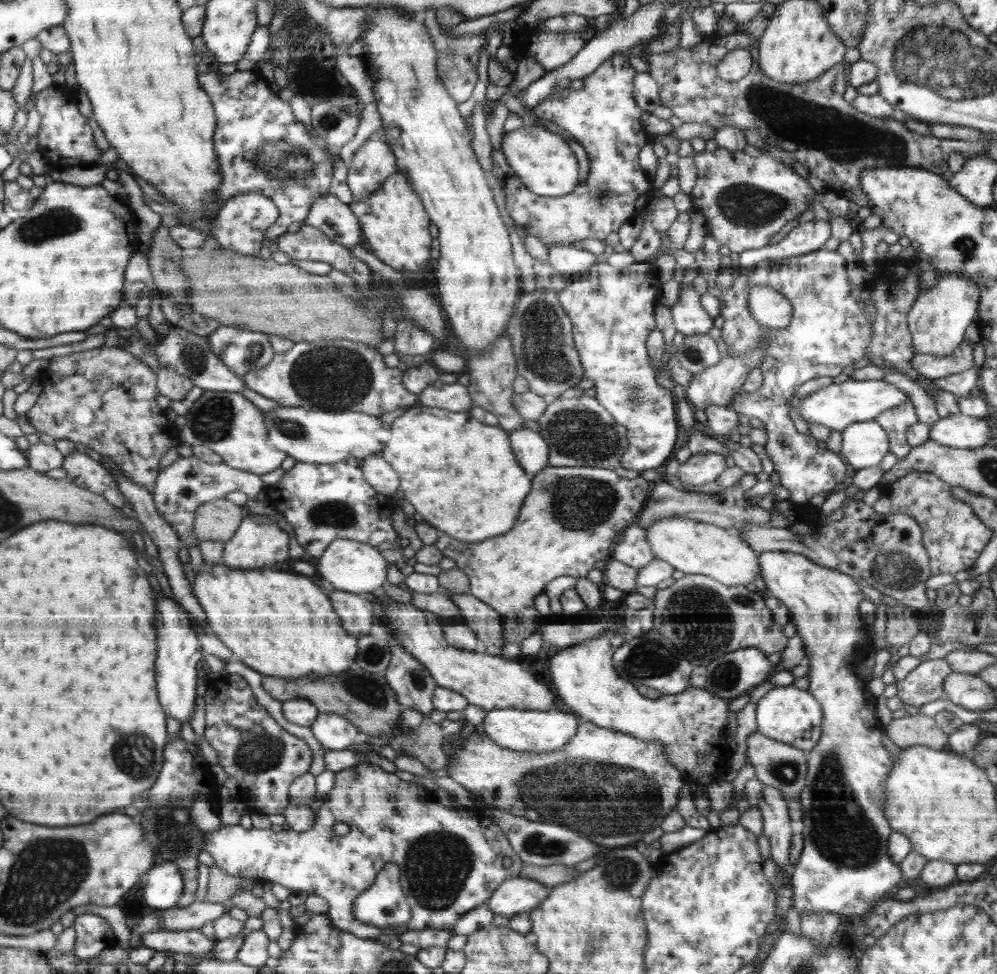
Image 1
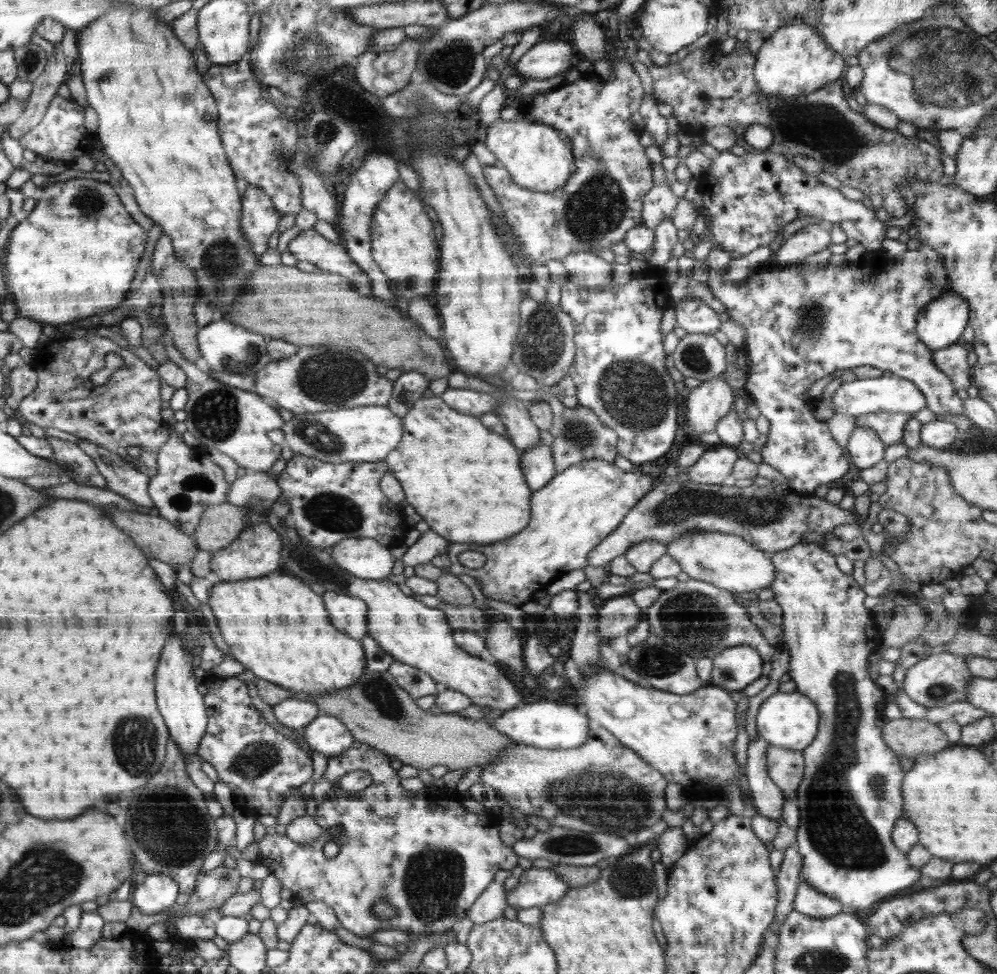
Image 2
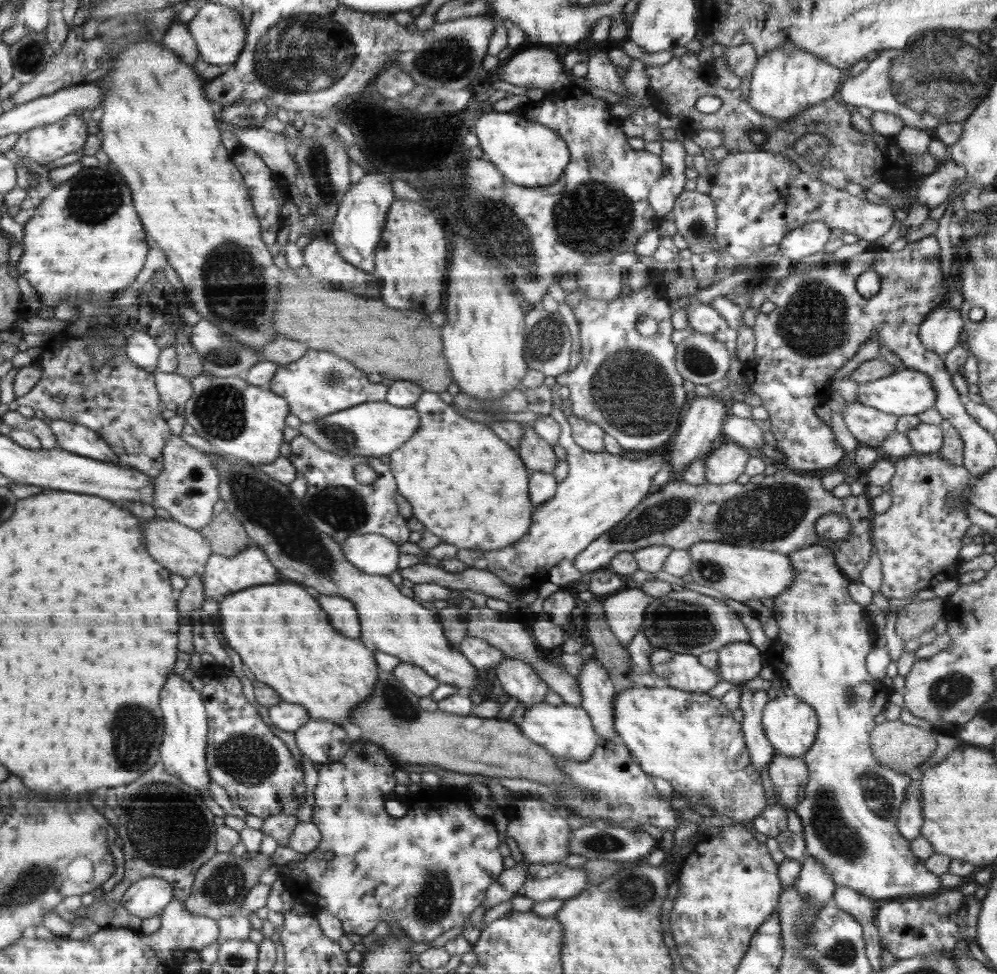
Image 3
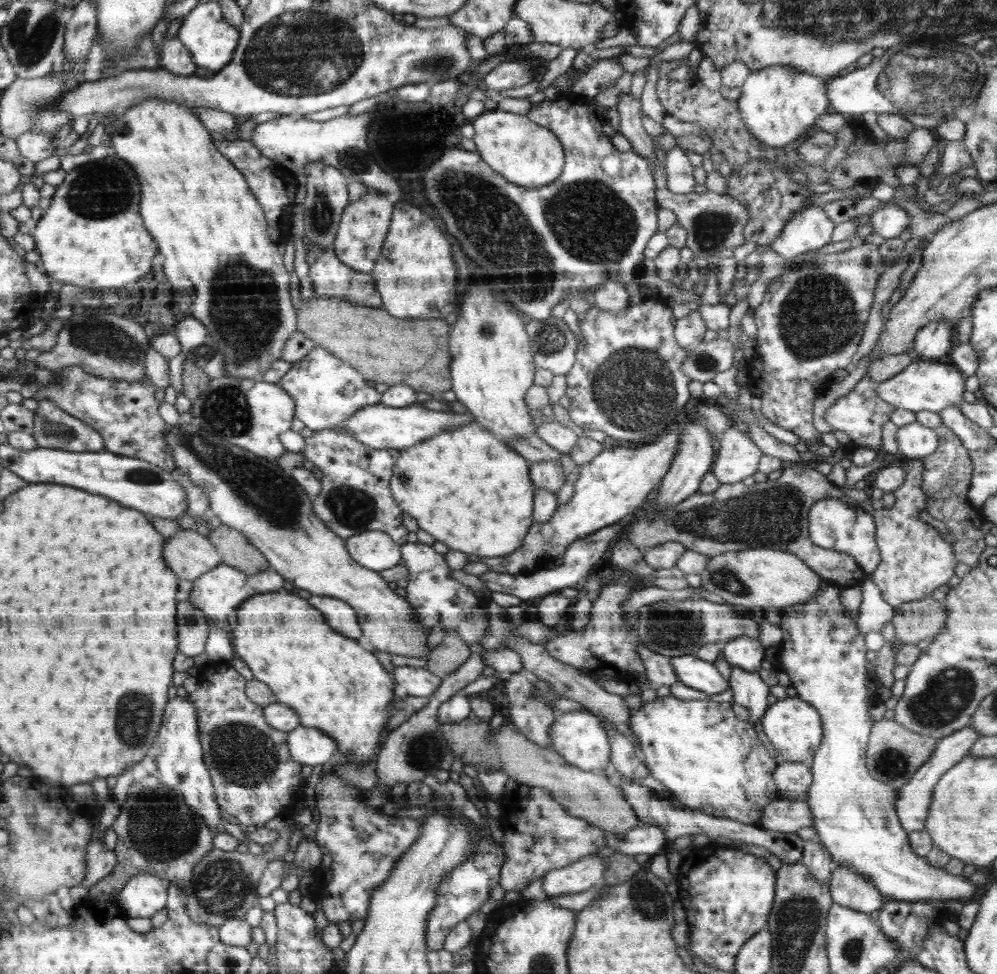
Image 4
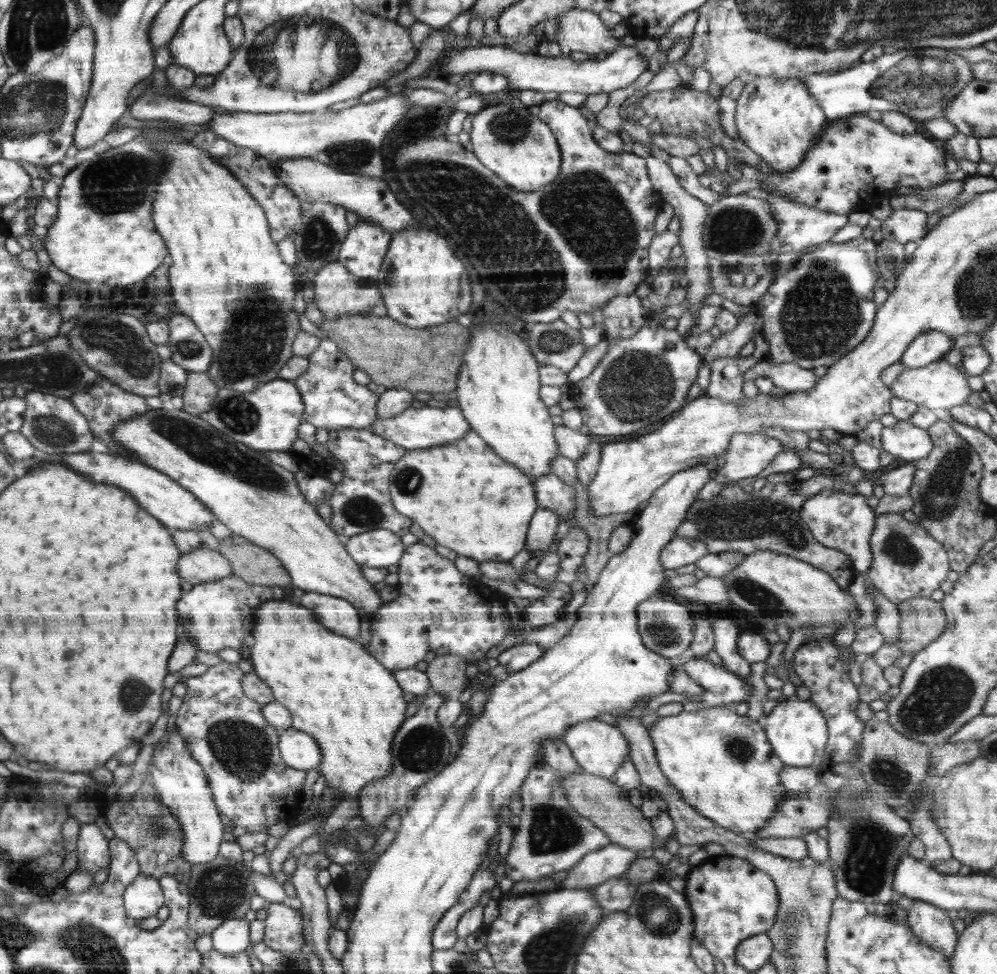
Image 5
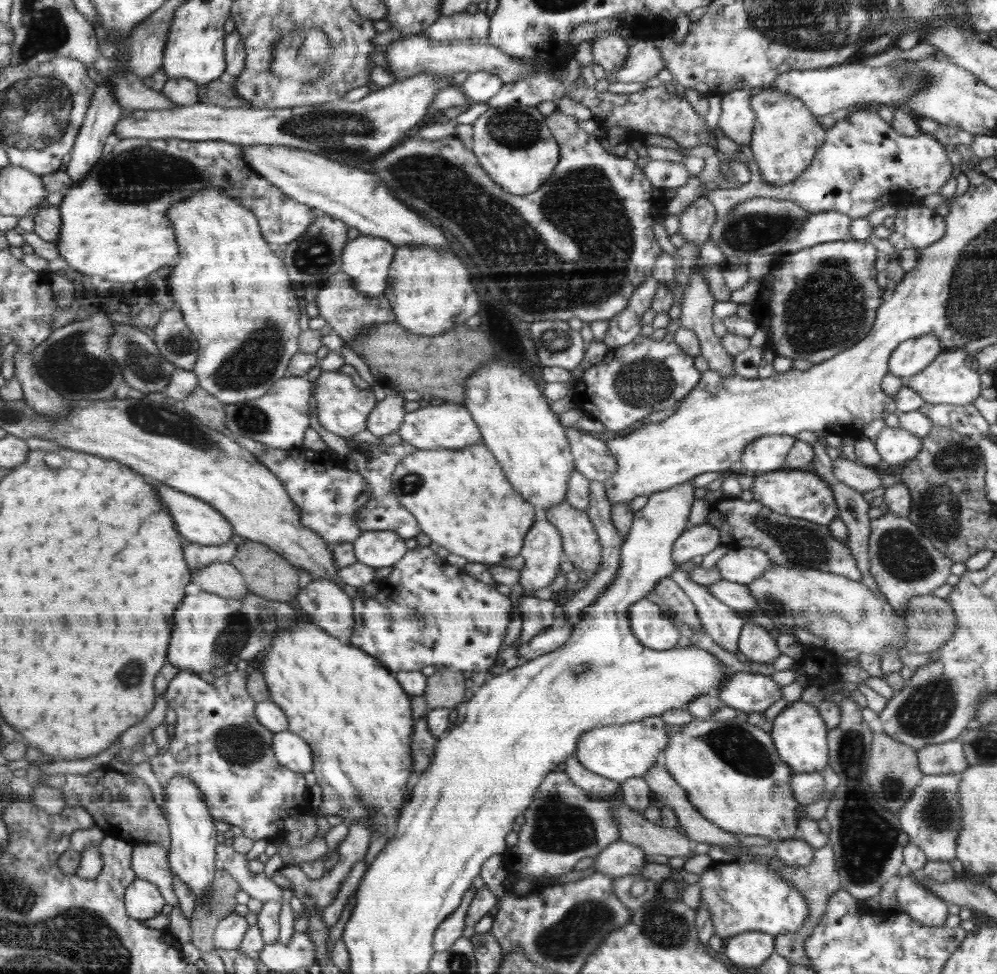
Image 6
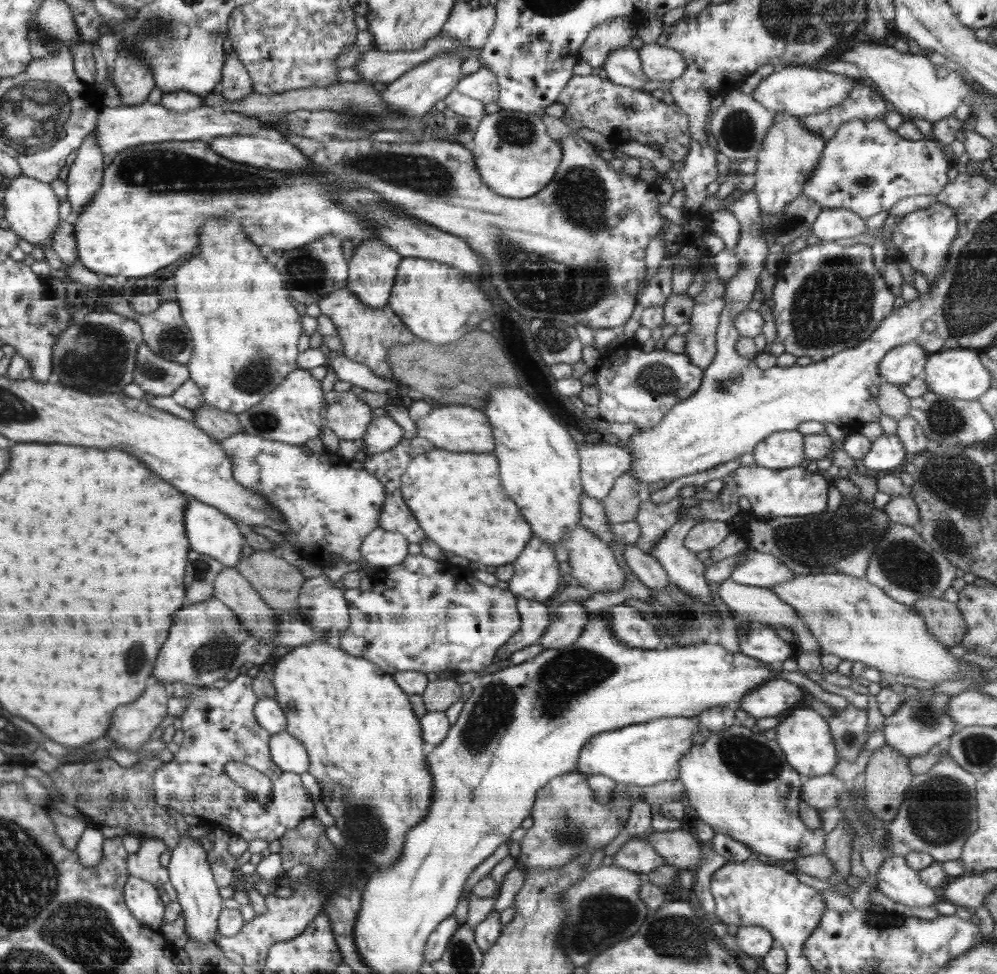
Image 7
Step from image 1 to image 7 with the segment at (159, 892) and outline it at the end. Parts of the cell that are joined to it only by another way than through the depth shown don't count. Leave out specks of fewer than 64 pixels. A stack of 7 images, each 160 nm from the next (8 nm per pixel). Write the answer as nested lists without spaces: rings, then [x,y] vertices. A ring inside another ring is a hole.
[[[130,875],[125,887],[125,904],[143,925],[160,930],[165,906],[153,884]]]

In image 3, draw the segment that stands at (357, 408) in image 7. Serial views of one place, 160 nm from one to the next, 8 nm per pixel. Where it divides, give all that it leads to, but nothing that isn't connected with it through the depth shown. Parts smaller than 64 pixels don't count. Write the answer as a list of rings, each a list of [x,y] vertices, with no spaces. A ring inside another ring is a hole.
[[[309,349],[302,358],[285,365],[279,365],[276,374],[267,386],[288,401],[292,414],[302,423],[324,419],[339,411],[345,411],[357,404],[384,402],[389,387],[370,384],[366,374],[346,358],[325,349]]]

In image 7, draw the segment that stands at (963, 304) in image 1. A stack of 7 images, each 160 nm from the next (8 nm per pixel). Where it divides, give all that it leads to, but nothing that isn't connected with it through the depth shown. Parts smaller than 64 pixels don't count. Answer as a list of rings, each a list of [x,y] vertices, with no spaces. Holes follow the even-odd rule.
[[[910,342],[892,348],[878,365],[881,380],[906,384],[923,373],[930,354],[918,343]]]

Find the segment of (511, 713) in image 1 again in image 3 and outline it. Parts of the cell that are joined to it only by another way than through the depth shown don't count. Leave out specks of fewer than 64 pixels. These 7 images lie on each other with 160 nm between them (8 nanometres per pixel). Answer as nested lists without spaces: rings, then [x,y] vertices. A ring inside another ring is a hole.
[[[541,702],[528,708],[517,721],[519,730],[535,744],[539,744],[554,757],[568,758],[580,763],[592,757],[600,737],[594,730],[590,715],[581,706],[562,703],[559,706]]]

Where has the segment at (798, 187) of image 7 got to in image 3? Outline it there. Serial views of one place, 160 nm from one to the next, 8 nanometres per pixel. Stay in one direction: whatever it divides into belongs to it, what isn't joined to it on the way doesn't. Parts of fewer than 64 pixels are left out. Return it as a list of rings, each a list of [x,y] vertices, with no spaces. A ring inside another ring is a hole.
[[[793,42],[777,46],[759,59],[754,67],[749,82],[749,105],[764,116],[778,122],[791,120],[805,108],[820,104],[833,98],[840,88],[842,69],[828,64],[825,60],[804,48],[797,48]]]

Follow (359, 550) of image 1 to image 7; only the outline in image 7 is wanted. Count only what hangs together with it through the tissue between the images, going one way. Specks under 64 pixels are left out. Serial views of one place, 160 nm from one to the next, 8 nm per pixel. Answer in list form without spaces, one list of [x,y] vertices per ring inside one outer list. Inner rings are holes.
[[[379,526],[361,544],[361,559],[376,567],[394,567],[409,556],[408,544],[402,533]]]

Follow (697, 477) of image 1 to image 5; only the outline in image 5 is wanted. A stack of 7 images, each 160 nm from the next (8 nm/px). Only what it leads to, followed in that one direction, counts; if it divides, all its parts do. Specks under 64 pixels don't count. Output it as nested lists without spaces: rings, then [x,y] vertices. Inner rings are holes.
[[[762,433],[733,434],[724,454],[726,463],[716,473],[720,484],[740,480],[751,481],[771,460],[783,451],[783,443]]]

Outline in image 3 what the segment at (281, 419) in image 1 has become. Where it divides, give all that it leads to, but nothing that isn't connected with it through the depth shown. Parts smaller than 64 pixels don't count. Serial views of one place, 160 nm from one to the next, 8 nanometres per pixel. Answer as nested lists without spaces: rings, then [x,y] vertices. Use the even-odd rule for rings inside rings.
[[[389,402],[357,404],[324,419],[302,423],[300,435],[315,442],[318,448],[338,456],[379,457],[390,455],[410,440],[418,428],[418,412],[414,408],[397,408]]]

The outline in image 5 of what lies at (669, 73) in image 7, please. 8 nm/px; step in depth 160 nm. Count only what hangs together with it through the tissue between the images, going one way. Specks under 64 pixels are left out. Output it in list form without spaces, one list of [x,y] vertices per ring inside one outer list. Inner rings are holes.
[[[467,44],[446,49],[436,64],[430,68],[432,75],[448,77],[455,74],[465,75],[470,72],[496,72],[508,79],[509,89],[545,92],[583,92],[589,95],[610,93],[618,88],[626,88],[648,69],[636,47],[622,46],[608,54],[606,58],[596,60],[590,57],[587,61],[576,62],[569,56],[546,57],[534,52],[520,53],[504,44],[471,47]]]

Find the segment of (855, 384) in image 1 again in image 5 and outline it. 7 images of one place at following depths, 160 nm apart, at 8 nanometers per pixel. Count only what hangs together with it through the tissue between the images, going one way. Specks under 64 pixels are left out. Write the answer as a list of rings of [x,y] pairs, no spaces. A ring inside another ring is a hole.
[[[952,357],[939,359],[933,364],[920,368],[905,369],[894,381],[890,390],[894,397],[912,401],[919,407],[928,408],[932,411],[953,409],[955,406],[964,404],[972,392],[957,360]]]

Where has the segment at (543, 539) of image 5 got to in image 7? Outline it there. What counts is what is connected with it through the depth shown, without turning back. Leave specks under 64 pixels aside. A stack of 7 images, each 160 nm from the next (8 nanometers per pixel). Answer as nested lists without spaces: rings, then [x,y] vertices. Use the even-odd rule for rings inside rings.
[[[533,536],[527,543],[518,559],[512,562],[514,574],[508,581],[508,590],[518,599],[534,600],[544,603],[558,590],[561,580],[559,562],[554,554],[554,544],[543,542]]]

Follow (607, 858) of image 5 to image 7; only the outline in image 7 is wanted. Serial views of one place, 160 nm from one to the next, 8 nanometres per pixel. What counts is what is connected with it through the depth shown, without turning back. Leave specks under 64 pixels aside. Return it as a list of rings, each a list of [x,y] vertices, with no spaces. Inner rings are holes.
[[[633,839],[627,841],[614,855],[614,866],[646,874],[666,864],[664,857],[654,850],[648,841]]]

